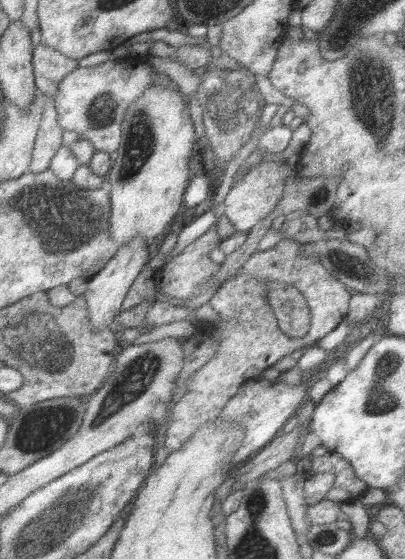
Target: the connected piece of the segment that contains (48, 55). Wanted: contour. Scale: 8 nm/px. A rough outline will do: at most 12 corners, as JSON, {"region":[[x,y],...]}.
{"region":[[35,47],[37,87],[49,97],[81,67],[59,49]]}

